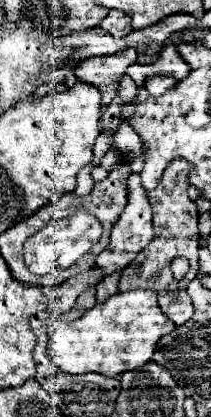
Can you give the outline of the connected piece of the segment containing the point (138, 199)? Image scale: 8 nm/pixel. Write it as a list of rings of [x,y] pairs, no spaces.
[[[131,174],[127,178],[127,206],[121,212],[119,220],[115,222],[111,230],[111,242],[105,252],[97,256],[97,266],[105,268],[105,274],[113,274],[117,270],[123,270],[127,264],[133,262],[133,258],[153,240],[153,226],[151,226],[151,204],[147,198],[147,190],[141,186],[141,176]]]

